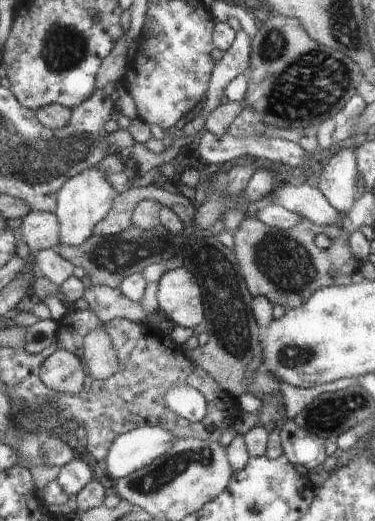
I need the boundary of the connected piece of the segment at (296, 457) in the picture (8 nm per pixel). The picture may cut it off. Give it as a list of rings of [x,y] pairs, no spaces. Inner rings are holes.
[[[289,420],[280,431],[280,441],[283,454],[291,463],[299,463],[310,471],[316,471],[317,465],[325,461],[323,439],[312,432],[297,427],[295,421]]]

